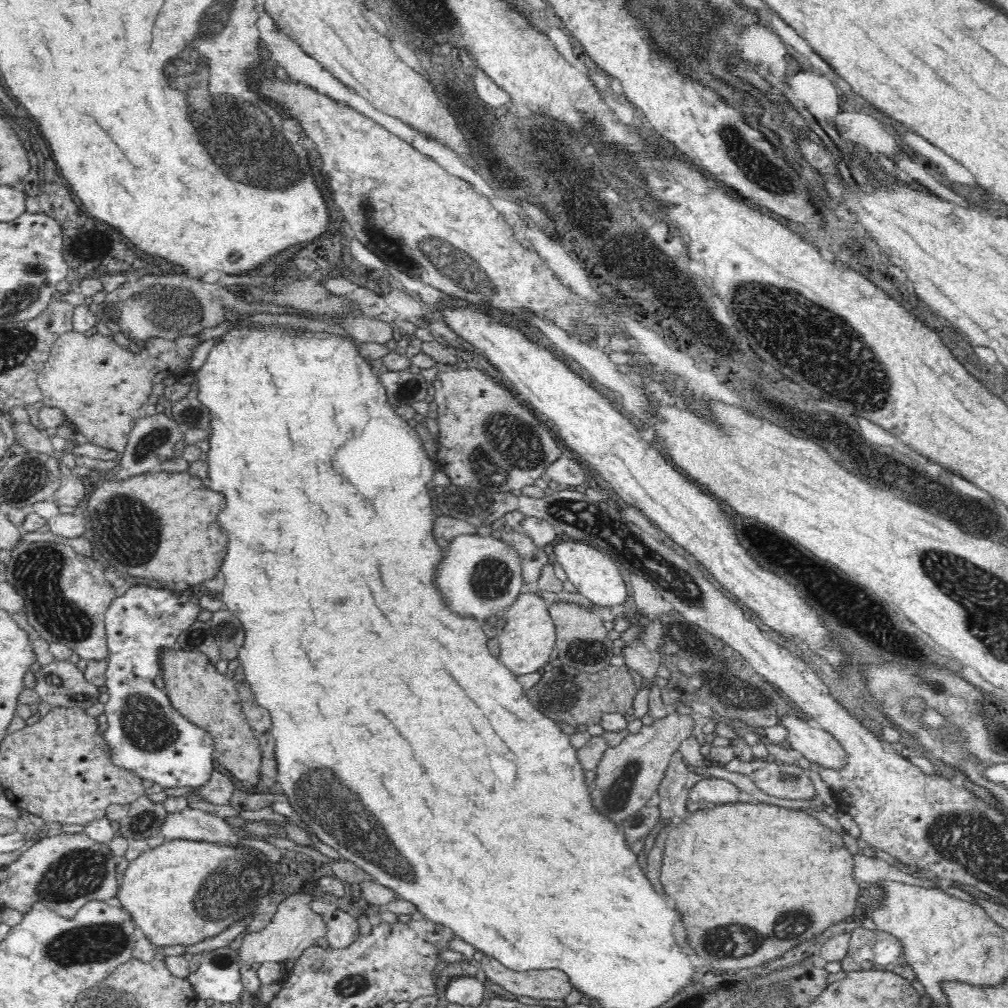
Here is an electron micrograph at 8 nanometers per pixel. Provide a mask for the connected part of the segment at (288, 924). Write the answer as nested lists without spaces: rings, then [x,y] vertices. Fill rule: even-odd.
[[[296,892],[296,894],[282,898],[276,904],[272,920],[261,930],[244,936],[238,950],[240,959],[250,965],[265,962],[280,964],[290,959],[296,959],[304,950],[316,945],[318,938],[326,936],[328,925],[324,916],[310,908],[312,900],[314,900],[314,896],[310,892]]]

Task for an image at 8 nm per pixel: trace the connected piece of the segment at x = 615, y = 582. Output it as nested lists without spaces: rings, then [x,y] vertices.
[[[561,536],[552,544],[552,554],[567,574],[567,579],[592,603],[601,606],[621,604],[627,597],[626,587],[614,557],[605,550],[596,549],[583,541]]]

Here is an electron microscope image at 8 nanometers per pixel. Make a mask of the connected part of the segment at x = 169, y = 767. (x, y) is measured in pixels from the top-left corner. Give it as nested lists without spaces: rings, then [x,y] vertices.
[[[142,584],[130,586],[122,596],[114,598],[105,612],[105,633],[109,650],[105,682],[109,694],[109,700],[105,704],[108,728],[105,735],[113,750],[113,761],[164,787],[190,786],[199,789],[208,784],[213,770],[210,733],[174,709],[166,693],[156,688],[153,682],[158,676],[156,648],[160,644],[175,644],[181,630],[190,626],[198,613],[199,607],[191,603],[189,597],[185,597],[181,591],[152,588]]]

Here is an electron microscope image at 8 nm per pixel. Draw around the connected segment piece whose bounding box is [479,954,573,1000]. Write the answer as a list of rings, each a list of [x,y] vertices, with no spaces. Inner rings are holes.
[[[486,954],[479,963],[490,981],[515,995],[560,1000],[564,999],[573,987],[571,978],[559,968],[514,970]]]

